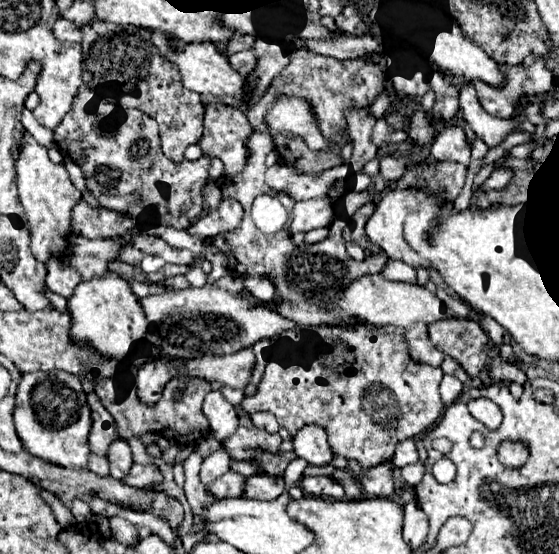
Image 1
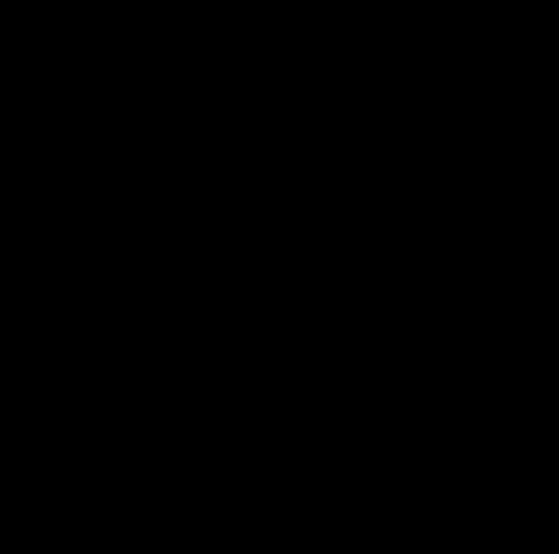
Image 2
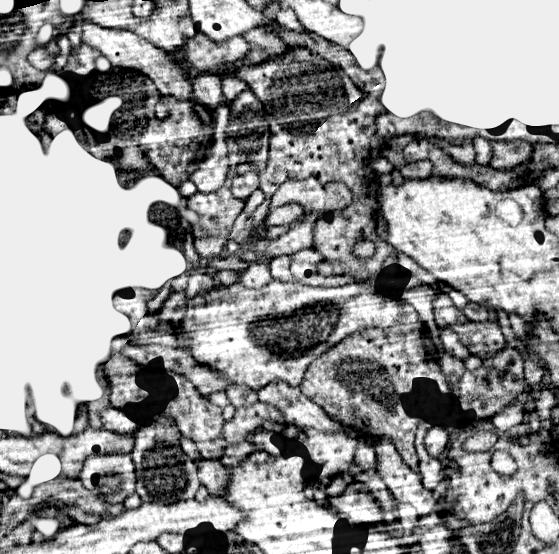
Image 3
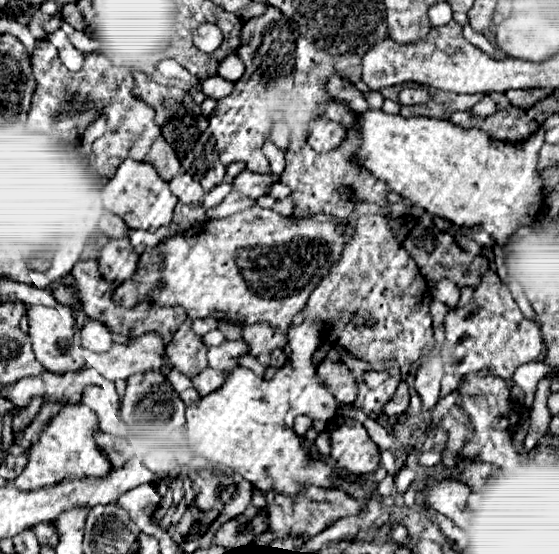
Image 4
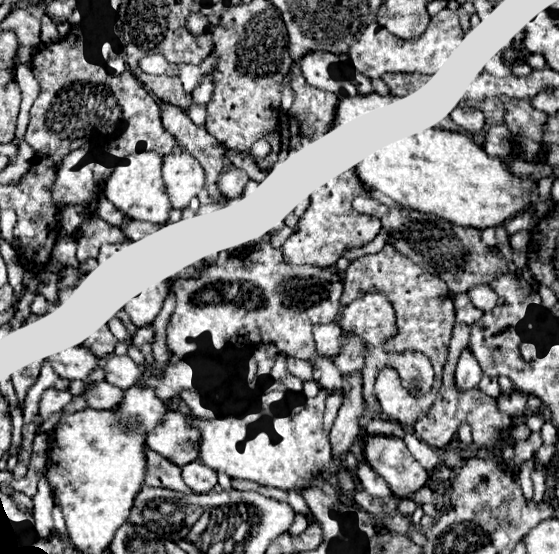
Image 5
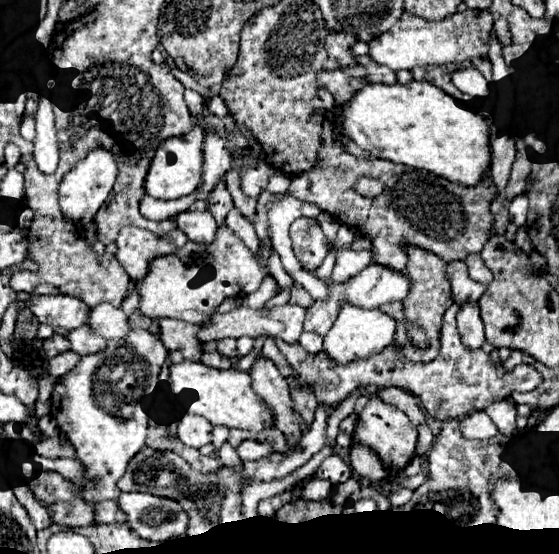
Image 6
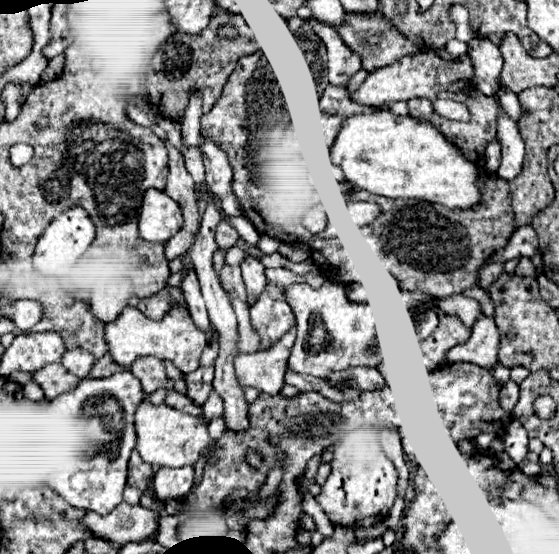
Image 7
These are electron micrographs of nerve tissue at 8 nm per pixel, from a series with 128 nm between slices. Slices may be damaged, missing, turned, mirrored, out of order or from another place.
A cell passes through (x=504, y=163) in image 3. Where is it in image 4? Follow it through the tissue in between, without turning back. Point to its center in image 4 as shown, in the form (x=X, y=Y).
(x=520, y=98)

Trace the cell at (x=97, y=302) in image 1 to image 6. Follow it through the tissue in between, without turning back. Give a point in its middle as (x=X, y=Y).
(x=176, y=173)

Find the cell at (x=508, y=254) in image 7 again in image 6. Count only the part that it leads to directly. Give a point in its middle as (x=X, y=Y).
(x=519, y=206)

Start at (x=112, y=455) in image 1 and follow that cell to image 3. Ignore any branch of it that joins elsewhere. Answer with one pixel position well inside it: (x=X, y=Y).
(x=111, y=418)

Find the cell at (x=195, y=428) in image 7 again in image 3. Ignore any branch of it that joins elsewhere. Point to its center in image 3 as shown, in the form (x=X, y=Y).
(x=292, y=531)

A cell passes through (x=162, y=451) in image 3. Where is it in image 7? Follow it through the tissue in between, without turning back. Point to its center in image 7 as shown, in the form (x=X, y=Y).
(x=139, y=475)

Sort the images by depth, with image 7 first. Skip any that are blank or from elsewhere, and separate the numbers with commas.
7, 6, 5, 4, 3, 1

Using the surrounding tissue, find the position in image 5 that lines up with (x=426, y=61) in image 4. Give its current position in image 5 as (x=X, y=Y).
(x=424, y=49)

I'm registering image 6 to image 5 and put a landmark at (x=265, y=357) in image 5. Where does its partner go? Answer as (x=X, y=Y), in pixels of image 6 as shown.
(x=264, y=318)

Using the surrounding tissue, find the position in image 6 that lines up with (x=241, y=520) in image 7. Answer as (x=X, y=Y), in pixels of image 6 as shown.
(x=265, y=469)

